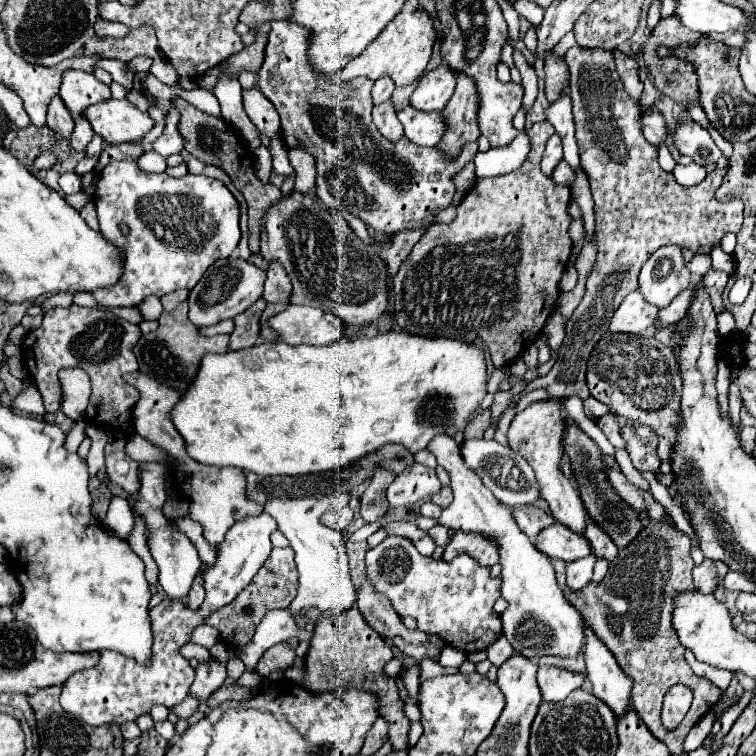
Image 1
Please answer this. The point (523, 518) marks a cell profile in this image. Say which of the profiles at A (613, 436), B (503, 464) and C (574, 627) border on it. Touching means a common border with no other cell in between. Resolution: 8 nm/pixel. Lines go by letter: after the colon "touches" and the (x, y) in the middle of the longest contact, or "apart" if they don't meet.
A: apart
B: touches (522, 504)
C: touches (516, 522)

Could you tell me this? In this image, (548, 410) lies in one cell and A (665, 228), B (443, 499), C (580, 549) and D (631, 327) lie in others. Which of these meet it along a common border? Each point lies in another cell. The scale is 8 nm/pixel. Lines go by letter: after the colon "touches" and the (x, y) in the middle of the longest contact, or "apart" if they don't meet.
A: touches (508, 430)
B: apart
C: touches (569, 527)
D: apart

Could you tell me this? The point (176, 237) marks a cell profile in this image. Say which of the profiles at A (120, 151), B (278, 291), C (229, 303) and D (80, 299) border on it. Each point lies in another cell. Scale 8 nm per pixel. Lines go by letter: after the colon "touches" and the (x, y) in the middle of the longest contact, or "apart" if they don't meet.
A: touches (116, 160)
B: apart
C: touches (208, 268)
D: touches (97, 301)

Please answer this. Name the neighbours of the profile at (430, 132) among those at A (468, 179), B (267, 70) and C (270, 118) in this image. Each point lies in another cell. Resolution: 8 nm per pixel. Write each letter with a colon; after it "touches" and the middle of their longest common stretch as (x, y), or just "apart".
A: apart
B: touches (417, 143)
C: apart

